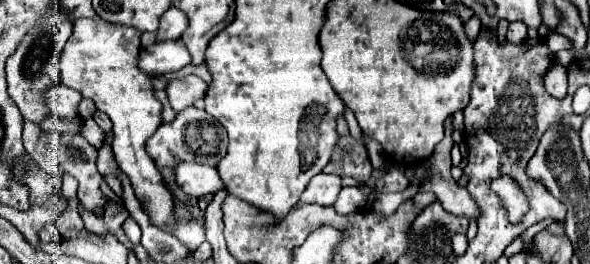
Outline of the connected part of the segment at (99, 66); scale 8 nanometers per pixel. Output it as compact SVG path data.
M99 16L77 18L71 38L59 56L61 82L77 90L83 98L91 98L99 112L105 112L113 122L113 154L119 168L131 178L137 196L149 200L151 222L165 230L165 220L173 216L173 198L163 184L163 176L145 150L145 142L163 124L163 104L153 96L153 78L139 68L141 32L131 26L109 24Z

